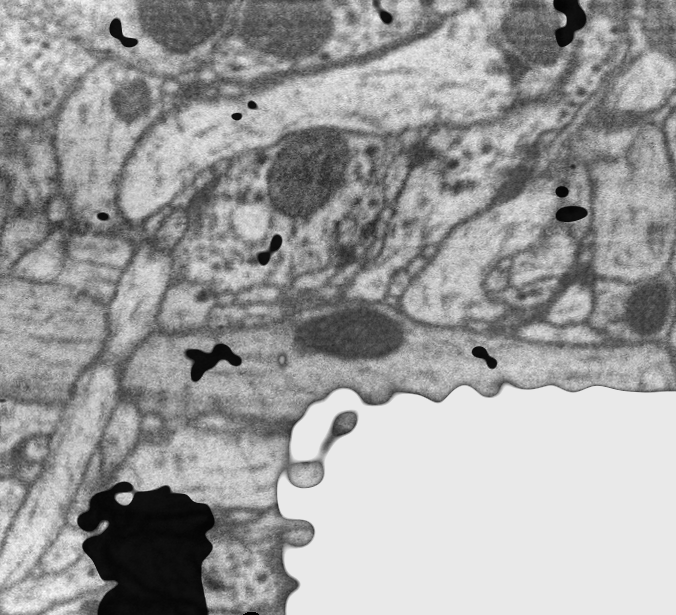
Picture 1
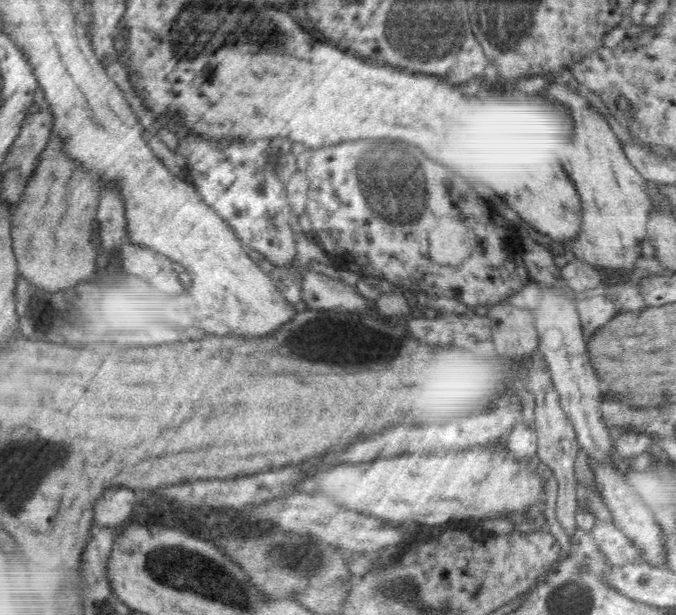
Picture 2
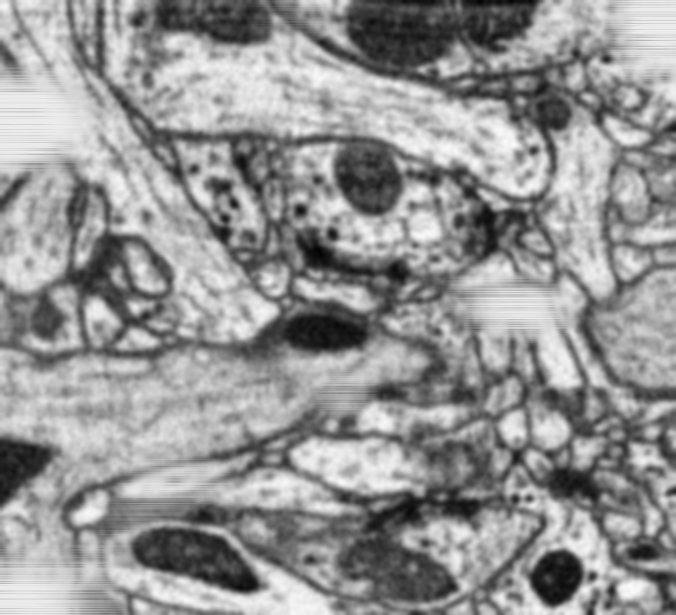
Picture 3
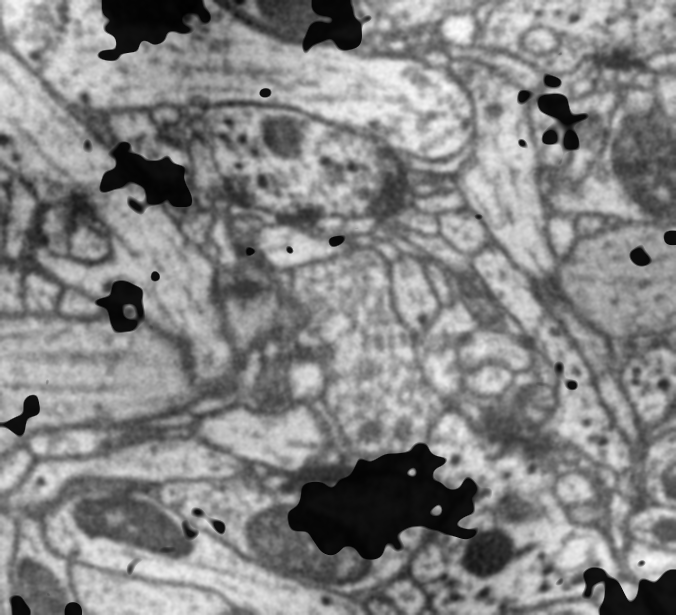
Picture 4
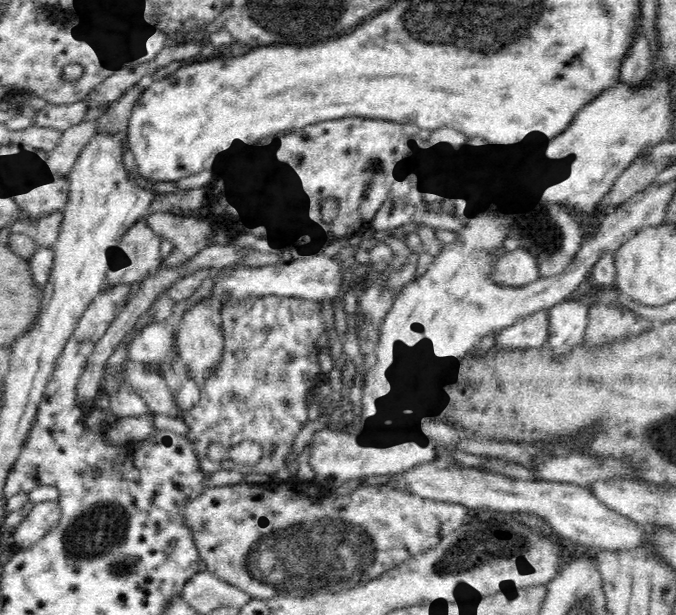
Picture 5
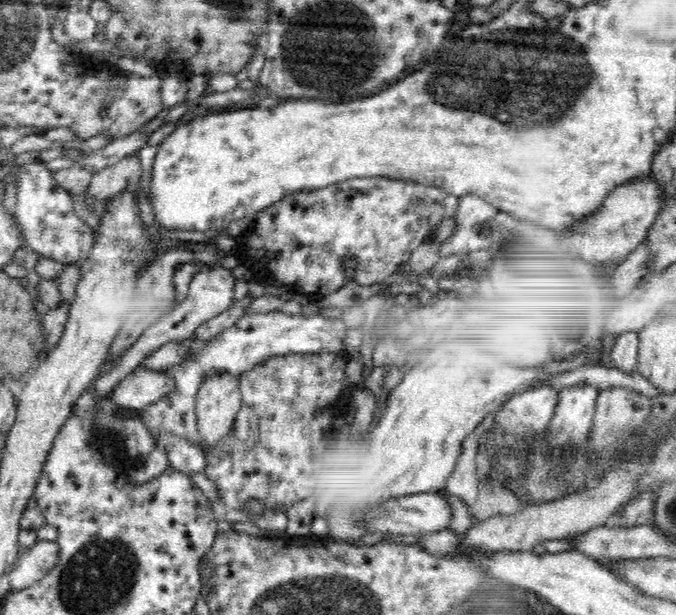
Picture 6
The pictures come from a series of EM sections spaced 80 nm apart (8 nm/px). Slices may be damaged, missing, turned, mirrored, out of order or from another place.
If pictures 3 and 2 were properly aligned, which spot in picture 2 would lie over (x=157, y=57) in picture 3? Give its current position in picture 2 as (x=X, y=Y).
(x=176, y=73)

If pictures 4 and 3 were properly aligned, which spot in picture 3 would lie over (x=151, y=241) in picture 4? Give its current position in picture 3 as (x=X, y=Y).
(x=219, y=285)

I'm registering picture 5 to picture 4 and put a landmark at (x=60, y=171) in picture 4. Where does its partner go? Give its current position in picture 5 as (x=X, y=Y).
(x=554, y=193)

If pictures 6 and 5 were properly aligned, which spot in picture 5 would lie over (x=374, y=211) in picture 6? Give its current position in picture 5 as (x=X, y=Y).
(x=350, y=150)

